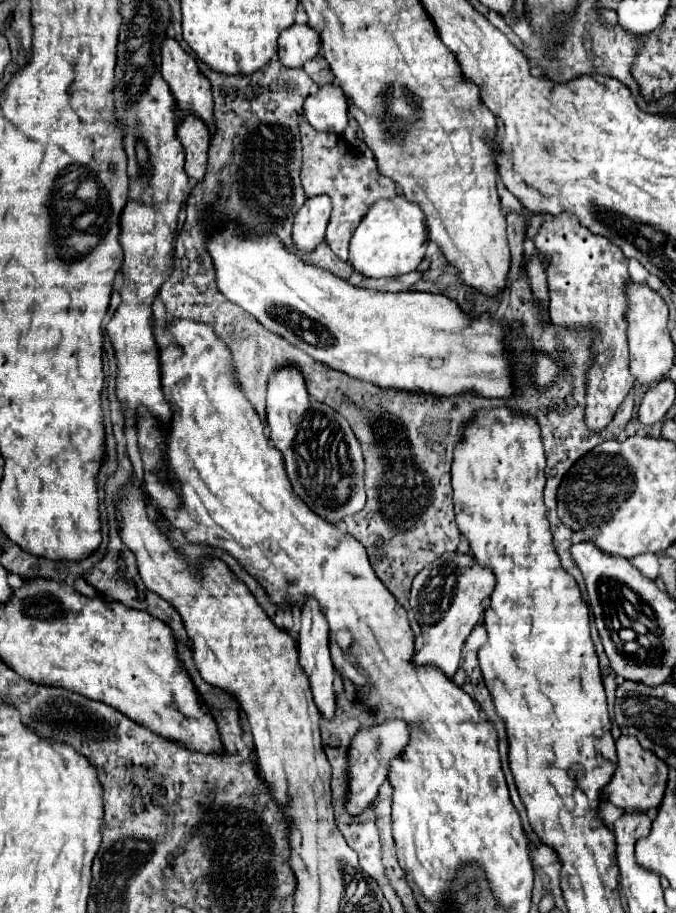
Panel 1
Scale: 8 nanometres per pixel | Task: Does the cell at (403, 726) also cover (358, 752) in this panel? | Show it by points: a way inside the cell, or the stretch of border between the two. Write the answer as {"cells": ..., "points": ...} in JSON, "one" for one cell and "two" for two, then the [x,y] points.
{"cells":"one","points":[[374,733]]}

